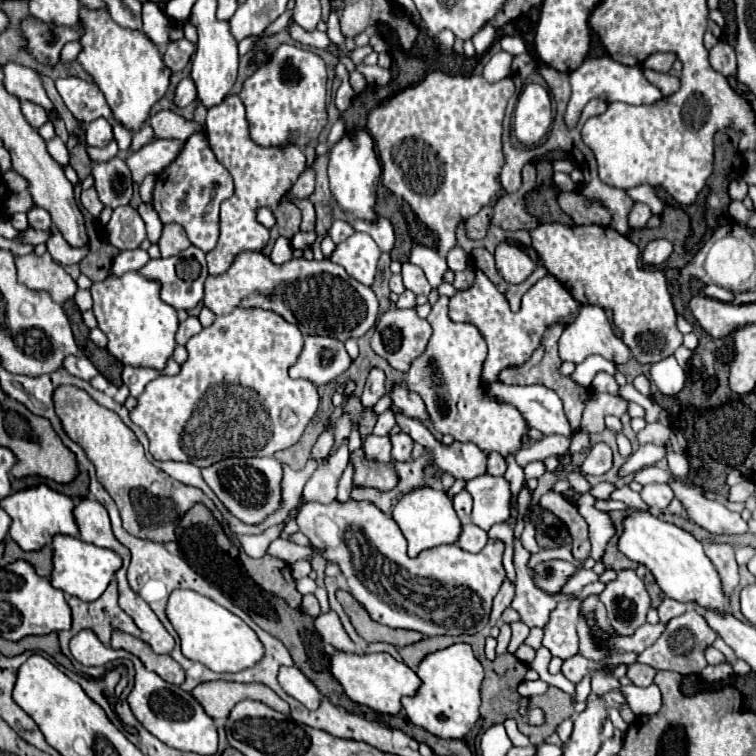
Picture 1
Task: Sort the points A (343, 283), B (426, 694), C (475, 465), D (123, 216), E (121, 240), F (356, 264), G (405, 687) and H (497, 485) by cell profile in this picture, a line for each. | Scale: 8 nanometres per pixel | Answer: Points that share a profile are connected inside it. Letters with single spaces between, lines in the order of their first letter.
A
B
C
D E
F
G
H

